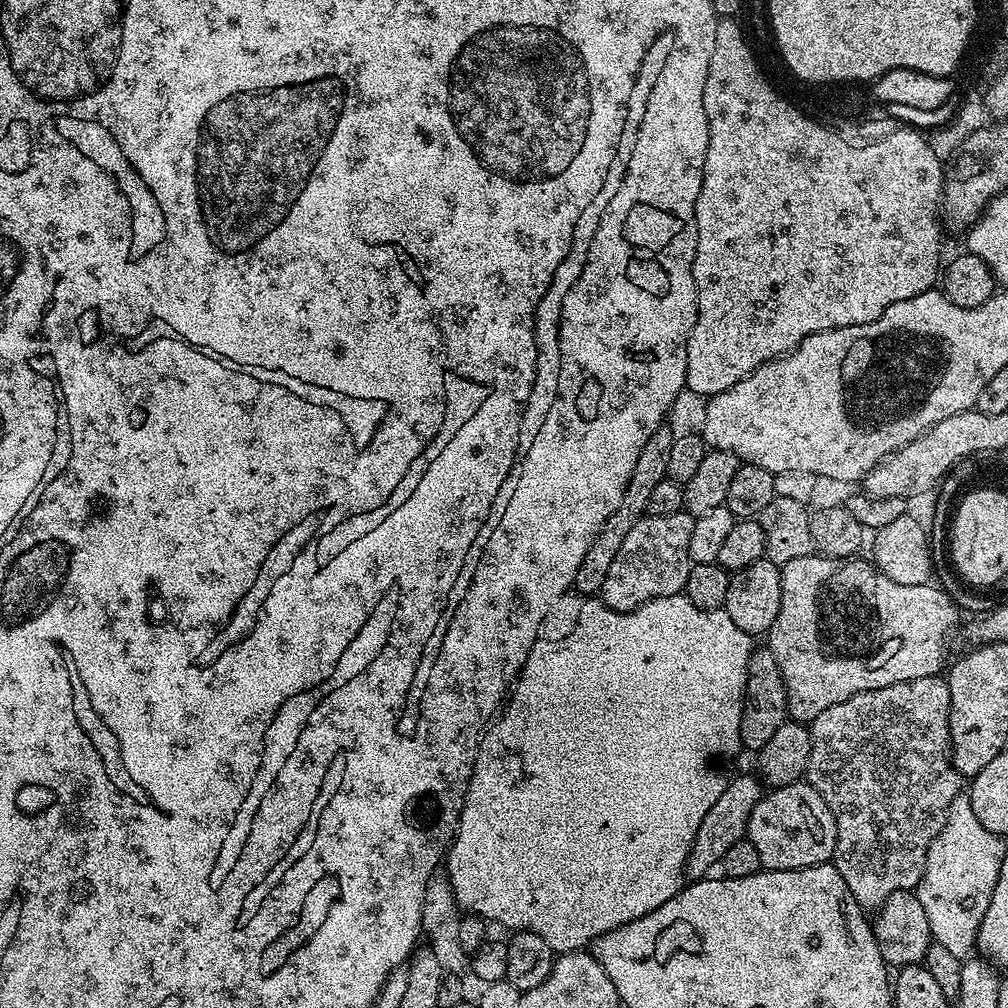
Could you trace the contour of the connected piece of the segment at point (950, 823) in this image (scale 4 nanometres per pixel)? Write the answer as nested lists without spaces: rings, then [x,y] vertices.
[[[967,794],[954,798],[942,830],[934,842],[930,842],[924,873],[914,889],[918,902],[922,902],[922,910],[926,910],[933,941],[940,944],[942,950],[950,950],[950,954],[964,958],[971,953],[968,951],[976,948],[976,935],[986,906],[990,906],[998,870],[1002,870],[1002,858],[1006,855],[1004,844],[1001,837],[978,822]]]

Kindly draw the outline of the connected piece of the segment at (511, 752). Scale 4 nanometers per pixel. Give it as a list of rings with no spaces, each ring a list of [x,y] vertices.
[[[683,594],[667,596],[666,598],[654,598],[629,612],[619,612],[613,608],[607,608],[604,601],[599,598],[585,600],[588,601],[581,606],[580,617],[577,618],[576,625],[573,626],[572,633],[569,636],[564,636],[561,640],[536,639],[526,662],[520,667],[520,675],[516,677],[511,685],[510,695],[503,705],[502,711],[489,723],[486,731],[481,735],[480,746],[476,749],[476,761],[472,763],[472,777],[468,783],[468,792],[464,796],[464,805],[460,811],[460,823],[456,825],[455,837],[446,853],[446,873],[449,886],[451,886],[453,894],[456,896],[457,905],[465,913],[478,914],[483,921],[501,924],[502,927],[508,928],[507,930],[512,932],[538,934],[551,946],[553,953],[556,954],[579,952],[587,949],[592,941],[597,940],[602,934],[606,934],[626,922],[634,922],[638,918],[650,914],[650,910],[658,910],[658,906],[662,906],[662,902],[670,902],[670,898],[674,898],[674,894],[678,894],[680,889],[684,887],[688,855],[692,852],[692,844],[696,840],[698,826],[702,826],[702,818],[706,818],[706,810],[710,810],[710,806],[714,806],[718,802],[718,798],[722,798],[730,779],[730,773],[733,771],[733,769],[731,770],[732,759],[739,752],[742,752],[740,719],[746,707],[744,691],[748,685],[748,663],[754,651],[753,637],[749,636],[744,630],[740,630],[738,626],[734,626],[730,616],[723,608],[702,610],[698,606],[694,606],[694,602],[690,602],[688,597]]]

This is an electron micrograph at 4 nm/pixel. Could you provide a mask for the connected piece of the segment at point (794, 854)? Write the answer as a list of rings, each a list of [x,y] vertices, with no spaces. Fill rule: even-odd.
[[[807,782],[787,784],[765,791],[750,810],[746,839],[758,850],[761,869],[798,870],[832,860],[836,849],[836,819],[830,814],[830,806]]]

